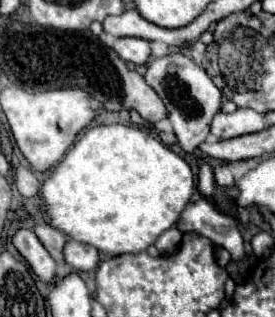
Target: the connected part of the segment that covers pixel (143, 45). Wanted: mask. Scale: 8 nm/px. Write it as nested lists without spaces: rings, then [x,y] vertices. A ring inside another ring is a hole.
[[[117,38],[113,50],[125,60],[133,64],[147,64],[151,56],[151,42],[143,38]]]

